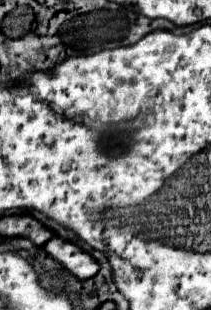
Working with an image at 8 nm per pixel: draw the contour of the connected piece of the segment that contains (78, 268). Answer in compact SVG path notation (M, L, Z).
M52 237L44 245L44 251L80 281L86 281L86 279L94 277L98 273L98 269L100 269L98 263L88 253L84 253L82 249L78 249L76 245L68 243L68 241L60 239L60 237Z

